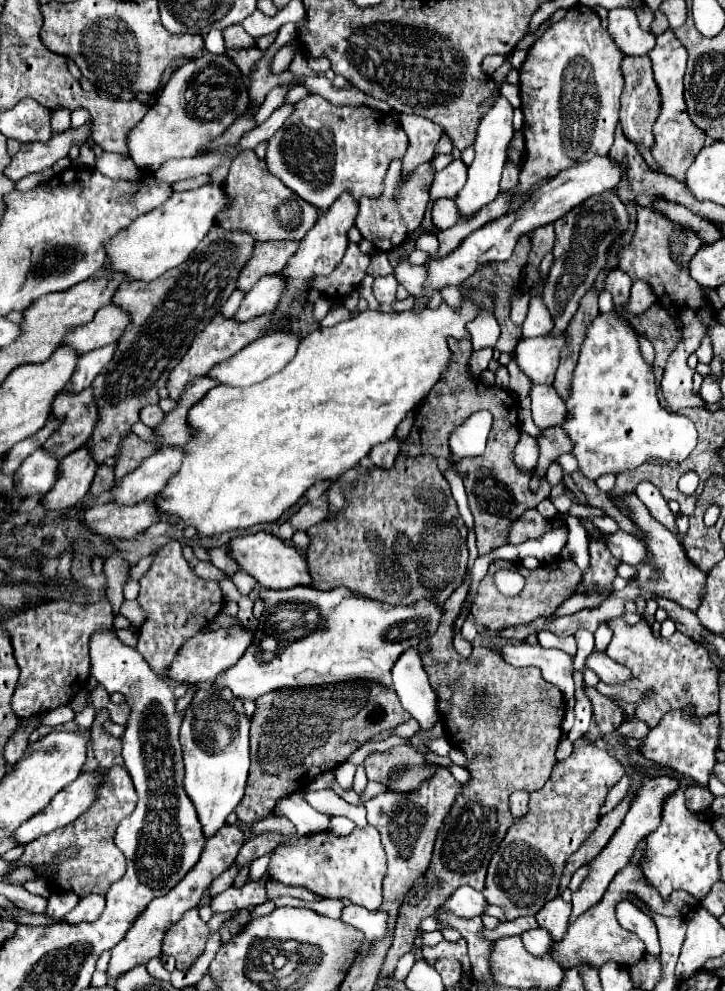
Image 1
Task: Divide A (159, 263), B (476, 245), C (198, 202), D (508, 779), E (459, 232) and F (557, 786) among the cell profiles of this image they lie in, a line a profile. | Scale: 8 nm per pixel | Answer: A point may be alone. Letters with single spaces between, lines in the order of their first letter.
A C
B
D
E
F

